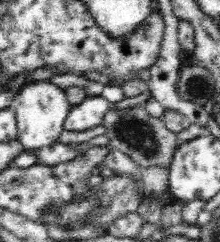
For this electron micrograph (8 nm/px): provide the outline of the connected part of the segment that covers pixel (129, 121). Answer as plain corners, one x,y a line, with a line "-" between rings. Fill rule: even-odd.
141,105
132,108
115,109
115,106
107,110
103,118
106,135
111,149
121,150
129,156
142,170
146,168
167,168
170,172
172,158
177,146
177,134
171,132
163,125
159,118
152,115

